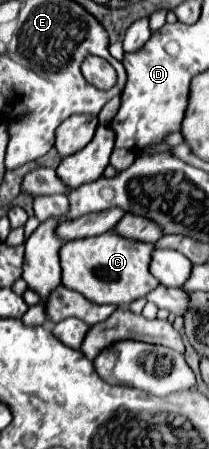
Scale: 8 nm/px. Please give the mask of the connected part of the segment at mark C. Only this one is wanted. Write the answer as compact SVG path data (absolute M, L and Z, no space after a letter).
M106 231L96 237L66 241L60 247L62 283L64 287L72 287L72 291L80 291L80 295L92 299L92 303L112 303L124 309L132 301L146 297L160 285L148 271L152 251L152 243L124 239L114 231Z

